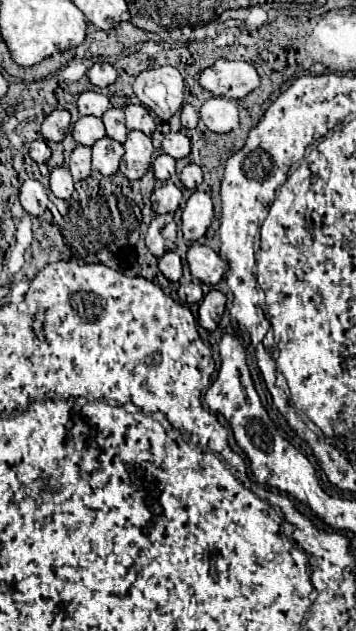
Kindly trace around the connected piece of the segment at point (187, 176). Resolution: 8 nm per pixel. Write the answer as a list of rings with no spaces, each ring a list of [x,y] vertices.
[[[189,163],[189,165],[183,167],[179,179],[187,189],[195,189],[203,181],[203,171],[201,171],[201,167],[197,163]]]

